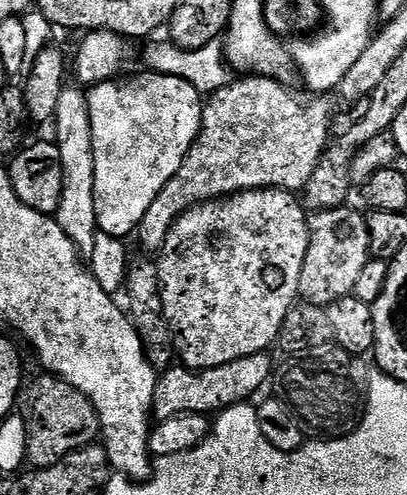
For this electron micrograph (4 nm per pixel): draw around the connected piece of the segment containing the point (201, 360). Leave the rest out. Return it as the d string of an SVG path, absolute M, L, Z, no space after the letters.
M258 188L248 192L236 192L233 196L225 196L218 200L207 200L203 204L193 206L187 212L180 214L169 230L168 238L164 242L161 255L157 260L163 309L175 339L175 350L178 359L186 367L198 370L225 366L225 362L237 362L237 358L249 358L249 354L267 352L270 349L270 344L274 345L279 339L279 331L285 322L285 314L289 314L289 310L295 307L300 299L301 266L305 266L305 250L309 250L310 237L309 216L301 203L300 197L296 193L285 192L282 188Z

